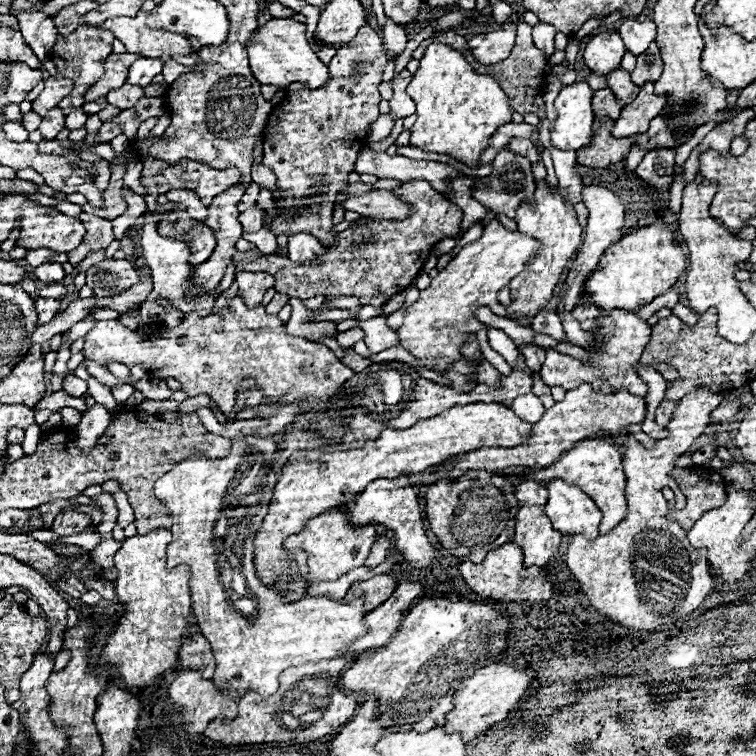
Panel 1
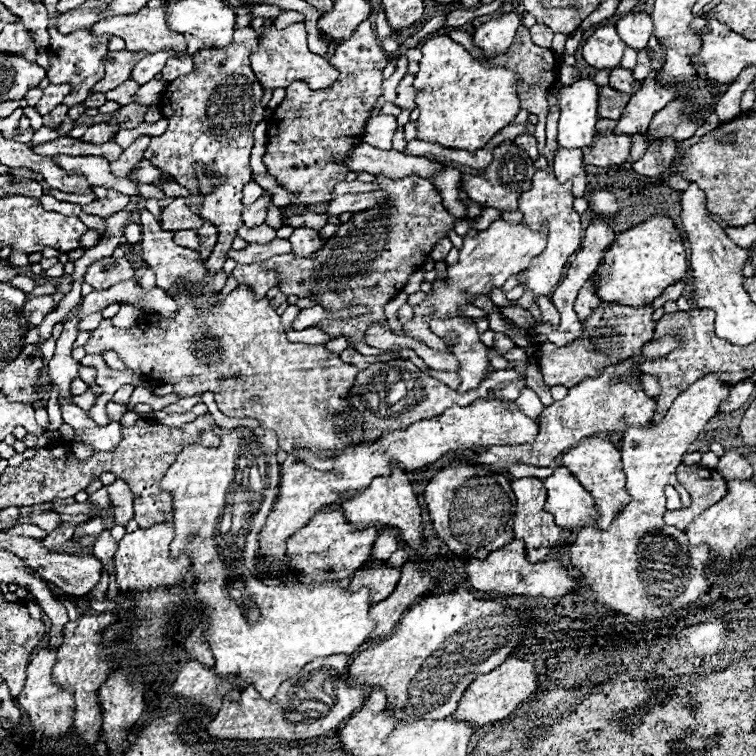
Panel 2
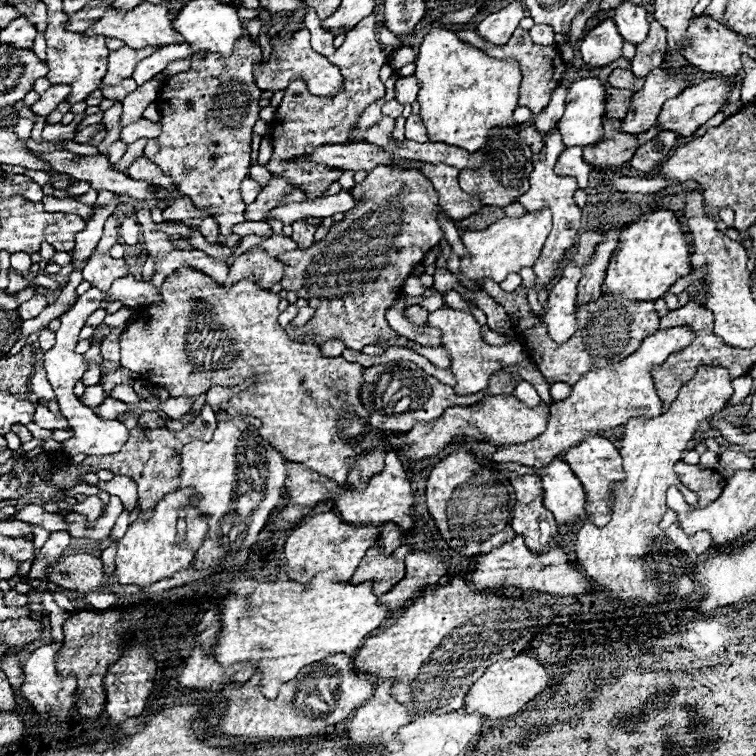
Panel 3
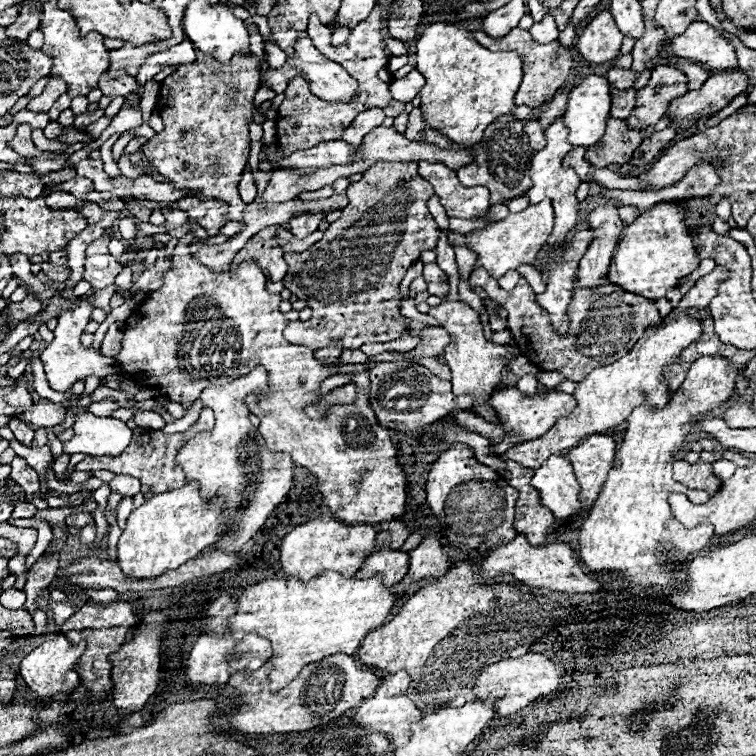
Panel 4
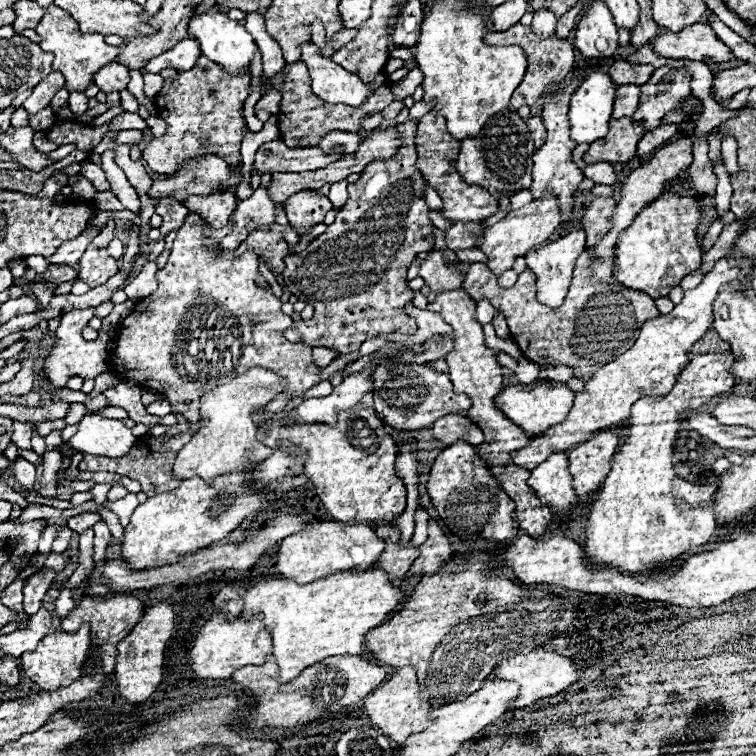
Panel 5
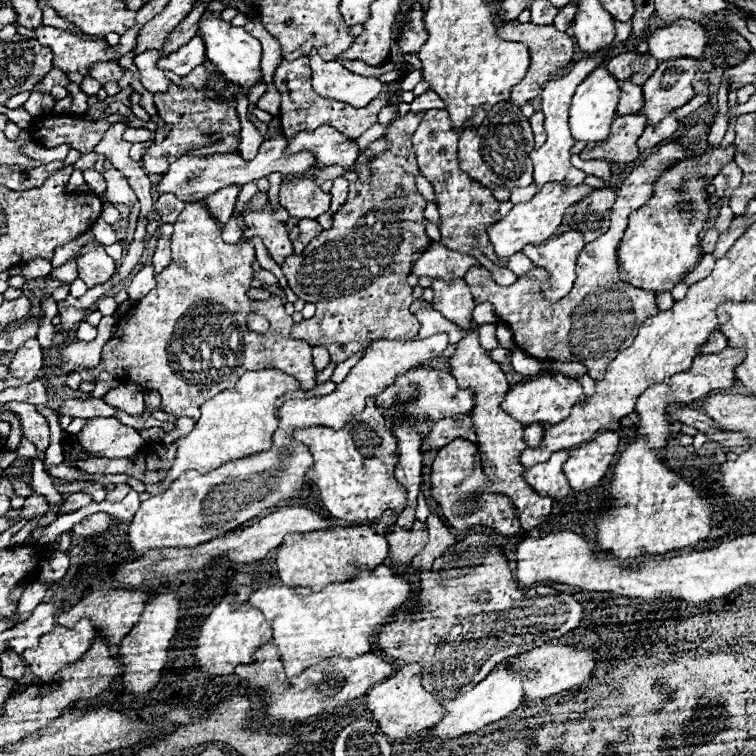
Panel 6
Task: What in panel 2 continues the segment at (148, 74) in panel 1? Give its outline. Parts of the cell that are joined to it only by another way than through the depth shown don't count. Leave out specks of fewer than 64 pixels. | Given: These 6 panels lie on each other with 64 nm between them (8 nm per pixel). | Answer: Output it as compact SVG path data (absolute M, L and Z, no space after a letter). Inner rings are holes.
M160 50L160 52L156 52L156 54L144 56L140 62L136 62L136 66L134 66L134 70L132 70L132 78L134 78L138 84L150 82L156 74L162 72L166 60L172 58L172 56L176 56L176 52L172 52L172 50Z

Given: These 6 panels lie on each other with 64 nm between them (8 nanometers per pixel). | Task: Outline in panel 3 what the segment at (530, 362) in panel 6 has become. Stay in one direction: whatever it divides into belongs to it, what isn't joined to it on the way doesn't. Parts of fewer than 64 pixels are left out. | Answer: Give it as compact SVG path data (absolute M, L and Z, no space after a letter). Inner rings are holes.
M520 380L520 382L518 382L518 386L514 388L514 394L516 394L524 404L528 404L528 406L530 406L530 404L536 406L536 404L540 402L540 396L536 394L534 386L532 386L530 382L526 382L526 380Z

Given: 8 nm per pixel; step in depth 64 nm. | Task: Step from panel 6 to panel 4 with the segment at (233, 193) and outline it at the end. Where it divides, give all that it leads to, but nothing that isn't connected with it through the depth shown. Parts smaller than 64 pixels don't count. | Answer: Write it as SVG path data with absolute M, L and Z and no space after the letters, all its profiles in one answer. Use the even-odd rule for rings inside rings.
M188 196L180 202L174 202L172 208L186 210L192 220L196 220L202 228L208 230L210 236L216 236L218 230L226 224L228 204L222 200L200 200L196 196Z

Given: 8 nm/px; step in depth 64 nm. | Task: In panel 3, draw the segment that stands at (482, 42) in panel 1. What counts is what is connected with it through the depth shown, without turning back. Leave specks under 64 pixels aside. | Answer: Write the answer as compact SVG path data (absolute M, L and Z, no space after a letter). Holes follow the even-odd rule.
M512 2L498 12L492 12L478 24L478 32L490 44L506 44L512 32L518 28L518 22L524 18L524 6L520 2Z

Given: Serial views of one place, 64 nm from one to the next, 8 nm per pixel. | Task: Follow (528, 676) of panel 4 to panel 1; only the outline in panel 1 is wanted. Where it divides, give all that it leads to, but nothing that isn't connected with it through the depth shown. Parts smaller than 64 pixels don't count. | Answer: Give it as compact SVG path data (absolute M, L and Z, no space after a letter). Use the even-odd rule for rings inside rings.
M492 664L486 666L474 676L470 676L462 688L454 696L454 710L446 716L444 728L448 732L460 732L464 742L468 744L488 728L492 728L496 722L506 720L512 706L524 696L524 692L530 686L530 678L526 676L526 670L514 666L514 664Z

